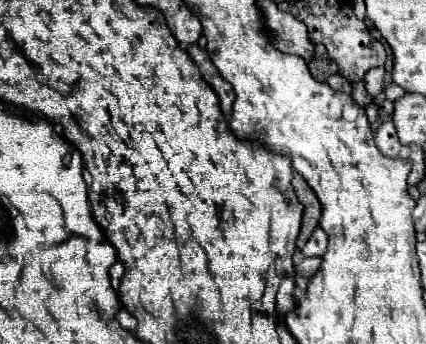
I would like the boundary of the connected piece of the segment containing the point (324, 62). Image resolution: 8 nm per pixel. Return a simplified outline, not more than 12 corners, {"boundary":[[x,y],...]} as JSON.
{"boundary":[[316,45],[308,63],[316,81],[326,81],[338,71],[322,45]]}

